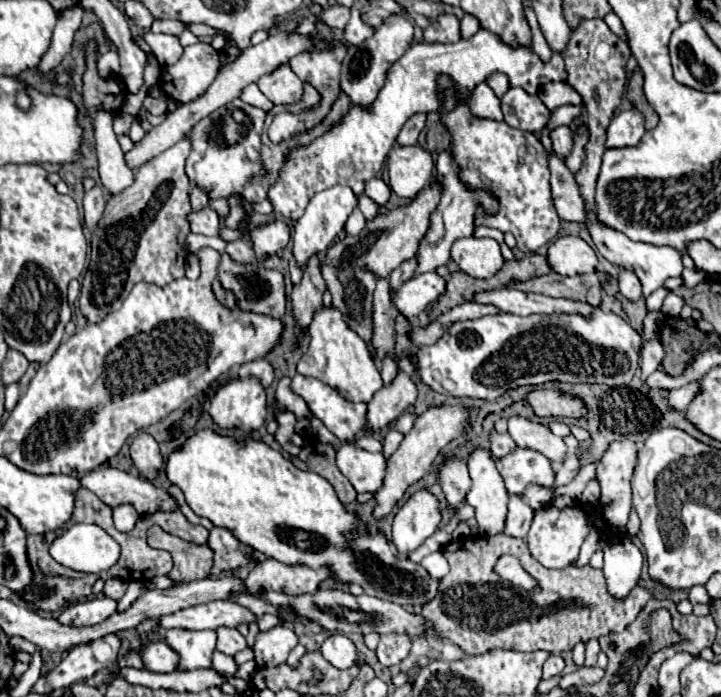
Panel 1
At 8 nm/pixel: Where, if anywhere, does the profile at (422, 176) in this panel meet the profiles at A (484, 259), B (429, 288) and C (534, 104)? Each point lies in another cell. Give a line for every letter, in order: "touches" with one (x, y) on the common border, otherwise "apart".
A: apart
B: apart
C: apart

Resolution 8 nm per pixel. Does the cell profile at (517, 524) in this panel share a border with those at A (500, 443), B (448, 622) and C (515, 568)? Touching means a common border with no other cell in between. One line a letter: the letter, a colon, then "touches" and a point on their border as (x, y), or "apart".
A: apart
B: touches (513, 536)
C: apart

